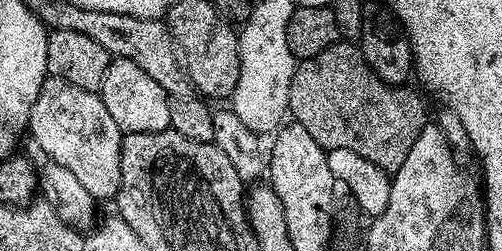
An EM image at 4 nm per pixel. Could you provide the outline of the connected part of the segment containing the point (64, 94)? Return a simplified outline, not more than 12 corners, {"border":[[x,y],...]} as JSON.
{"border":[[46,77],[27,130],[116,199],[123,131],[100,93]]}

